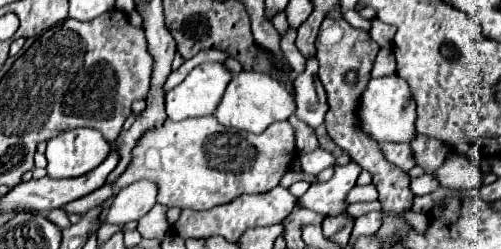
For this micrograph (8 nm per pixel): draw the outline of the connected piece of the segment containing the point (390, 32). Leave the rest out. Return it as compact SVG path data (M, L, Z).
M375 18L375 20L371 20L371 22L373 22L373 26L371 26L371 30L369 30L371 38L373 38L381 48L391 48L391 42L393 42L393 36L395 36L397 28L381 22L379 18Z

